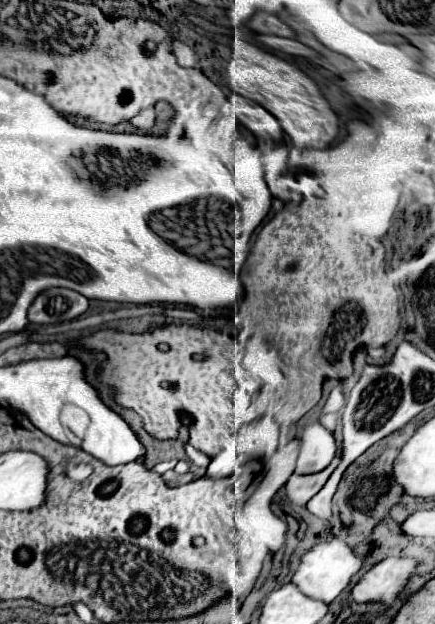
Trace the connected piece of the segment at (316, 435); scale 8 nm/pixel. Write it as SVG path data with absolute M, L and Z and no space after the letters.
M309 424L301 434L303 446L297 460L295 474L315 474L325 470L331 460L339 454L333 432L325 430L321 424Z

